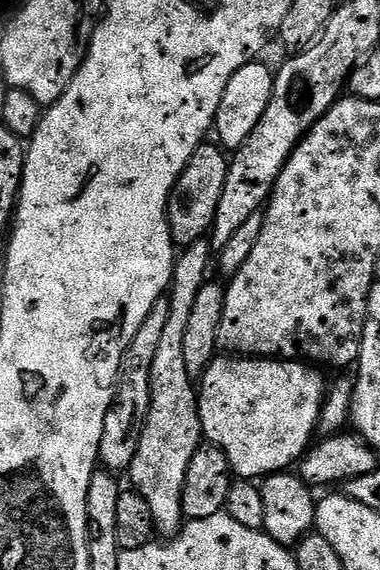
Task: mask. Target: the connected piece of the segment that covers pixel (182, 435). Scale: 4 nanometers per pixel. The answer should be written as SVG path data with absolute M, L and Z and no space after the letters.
M209 239L185 245L177 253L168 289L168 322L164 326L164 335L160 337L156 358L152 361L152 404L144 422L144 434L140 434L136 458L132 458L128 469L128 477L134 483L131 484L133 491L140 493L144 502L148 502L155 533L162 538L173 538L182 530L184 478L188 474L188 462L192 462L192 454L196 454L204 440L196 384L184 366L184 330L188 326L194 299L200 294L200 286L208 283L206 271L209 268L212 268Z

